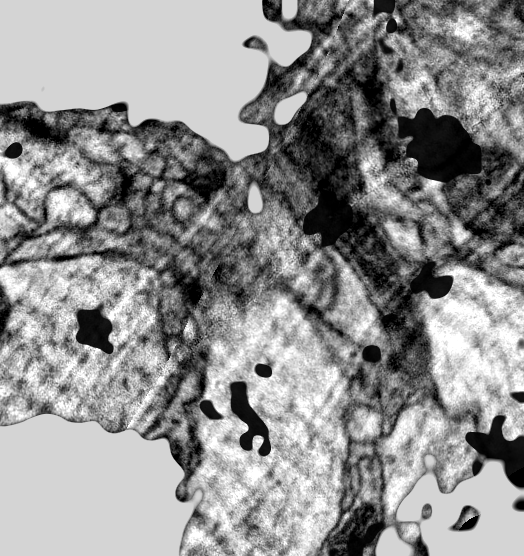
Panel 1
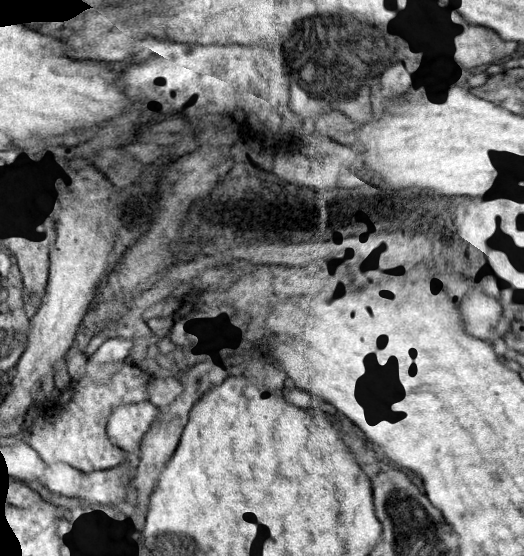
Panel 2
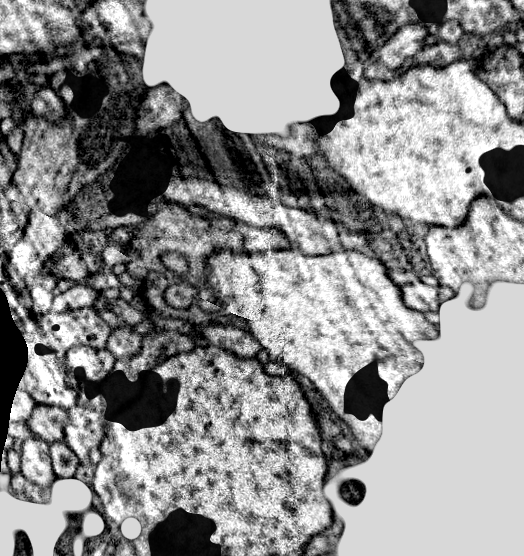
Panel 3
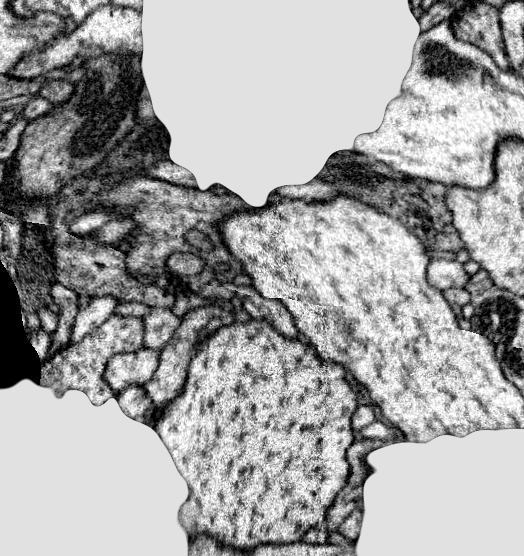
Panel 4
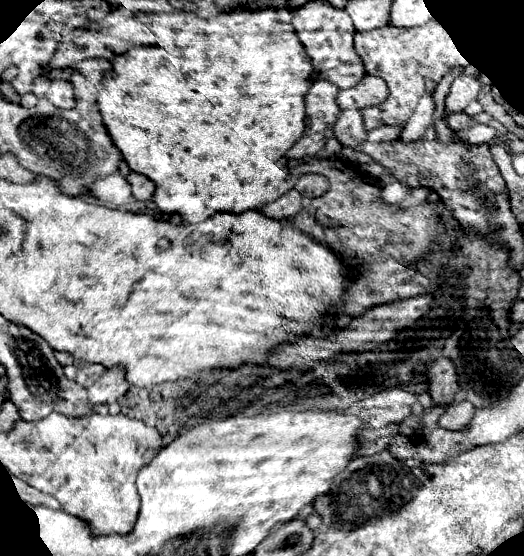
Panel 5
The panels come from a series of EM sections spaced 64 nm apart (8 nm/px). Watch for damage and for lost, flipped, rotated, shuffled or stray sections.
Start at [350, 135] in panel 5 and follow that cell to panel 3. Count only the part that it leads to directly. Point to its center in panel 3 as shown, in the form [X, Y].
[125, 343]

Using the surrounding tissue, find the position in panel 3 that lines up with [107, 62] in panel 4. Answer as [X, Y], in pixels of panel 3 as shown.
[117, 53]

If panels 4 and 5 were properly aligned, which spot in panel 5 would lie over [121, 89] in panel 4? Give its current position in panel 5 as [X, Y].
[477, 359]

